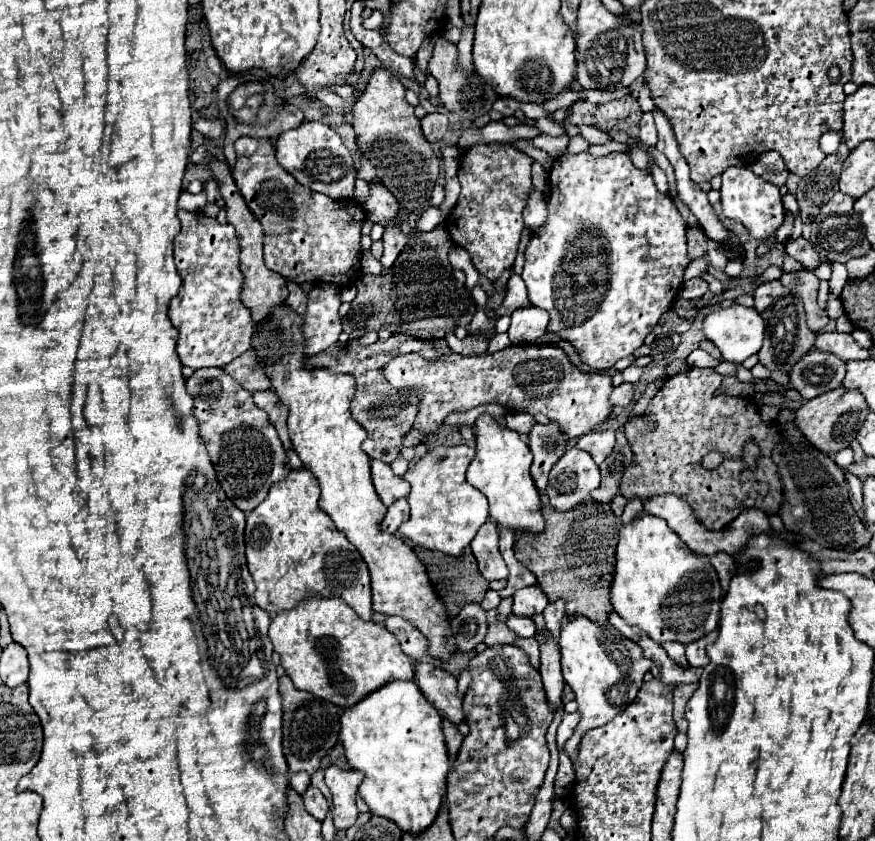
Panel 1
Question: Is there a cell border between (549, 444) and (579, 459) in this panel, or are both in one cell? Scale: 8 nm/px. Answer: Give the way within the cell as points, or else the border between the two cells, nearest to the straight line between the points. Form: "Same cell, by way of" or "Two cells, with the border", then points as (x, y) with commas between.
Two cells, with the border (543, 495), (547, 490), (548, 478), (551, 474), (552, 468), (564, 457), (564, 454), (567, 452), (567, 449), (569, 449), (571, 445)

